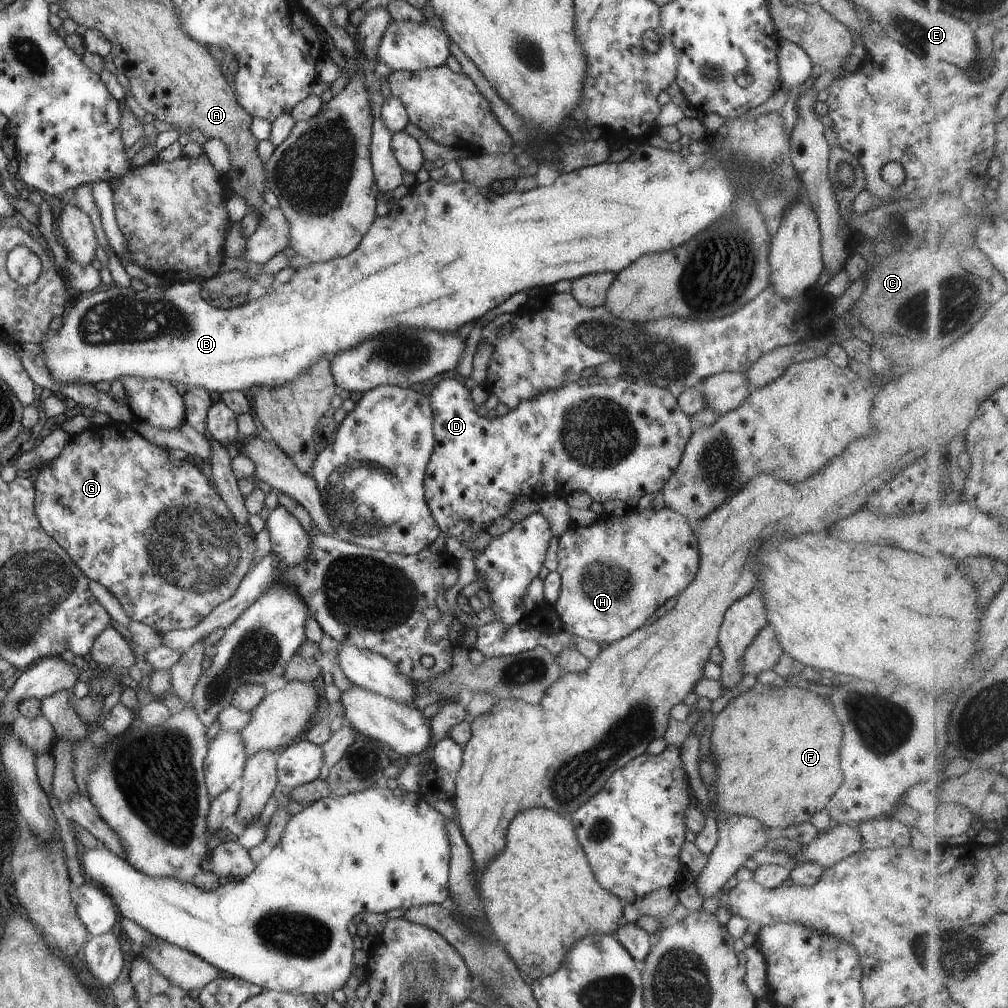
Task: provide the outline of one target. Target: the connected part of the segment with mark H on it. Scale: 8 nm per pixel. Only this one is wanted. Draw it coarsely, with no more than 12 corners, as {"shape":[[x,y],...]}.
{"shape":[[666,507],[558,537],[564,630],[597,645],[695,578],[692,523]]}

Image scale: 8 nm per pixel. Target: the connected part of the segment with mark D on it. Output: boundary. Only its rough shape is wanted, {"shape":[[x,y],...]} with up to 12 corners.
{"shape":[[570,383],[505,416],[429,395],[424,500],[459,542],[518,497],[661,491],[667,388]]}

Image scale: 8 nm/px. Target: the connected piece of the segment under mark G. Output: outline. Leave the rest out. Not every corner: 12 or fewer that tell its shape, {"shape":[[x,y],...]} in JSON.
{"shape":[[92,425],[43,532],[130,620],[196,626],[254,564],[186,459]]}

